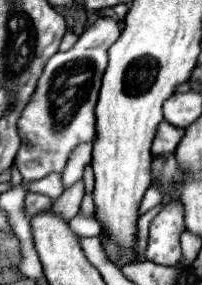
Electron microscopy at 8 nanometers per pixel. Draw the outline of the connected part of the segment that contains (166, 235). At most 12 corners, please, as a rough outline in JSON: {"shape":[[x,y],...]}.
{"shape":[[163,206],[151,222],[145,258],[181,262],[183,206]]}

